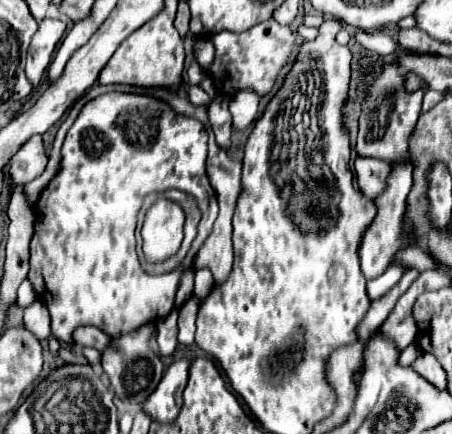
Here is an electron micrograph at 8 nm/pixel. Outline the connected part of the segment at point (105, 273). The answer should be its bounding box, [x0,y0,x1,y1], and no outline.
[29,93,217,347]

